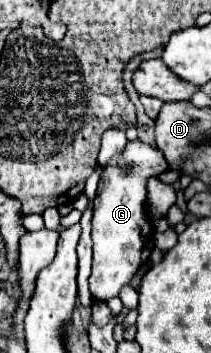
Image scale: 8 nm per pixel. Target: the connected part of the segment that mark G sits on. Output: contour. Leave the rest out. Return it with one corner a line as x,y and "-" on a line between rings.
139,139
127,141
124,154
115,160
129,159
133,168
129,174
123,174
116,164
107,164
95,194
93,206
93,270
89,276
89,290
93,300
109,300
121,292
133,274
143,266
155,246
153,226
145,216
145,198
147,198
147,180
151,176
167,170
167,160
157,146
151,146

